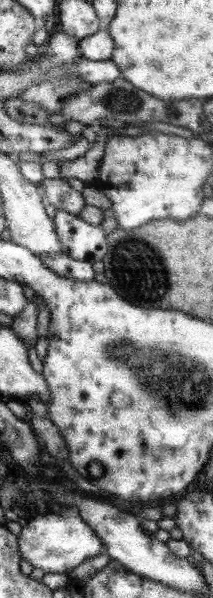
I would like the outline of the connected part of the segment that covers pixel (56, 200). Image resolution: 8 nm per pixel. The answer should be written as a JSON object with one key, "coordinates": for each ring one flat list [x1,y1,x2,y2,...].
{"coordinates":[[43,177,41,185,46,193,49,203,57,210,67,210,67,213,80,215,85,207,85,199,81,192,71,188,65,179,47,179]]}

